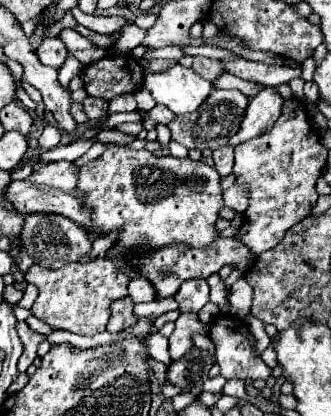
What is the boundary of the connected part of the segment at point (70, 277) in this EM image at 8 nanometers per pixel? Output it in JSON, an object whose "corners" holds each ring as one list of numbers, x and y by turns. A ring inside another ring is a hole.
{"corners":[[95,258,89,264,73,262,59,270,33,264,27,270,25,280,29,284,35,284,39,290,39,296,31,308,33,316,47,322,53,330,69,330,81,336,93,336,105,332,111,304,117,298,127,296,129,276,119,270,109,258]]}

